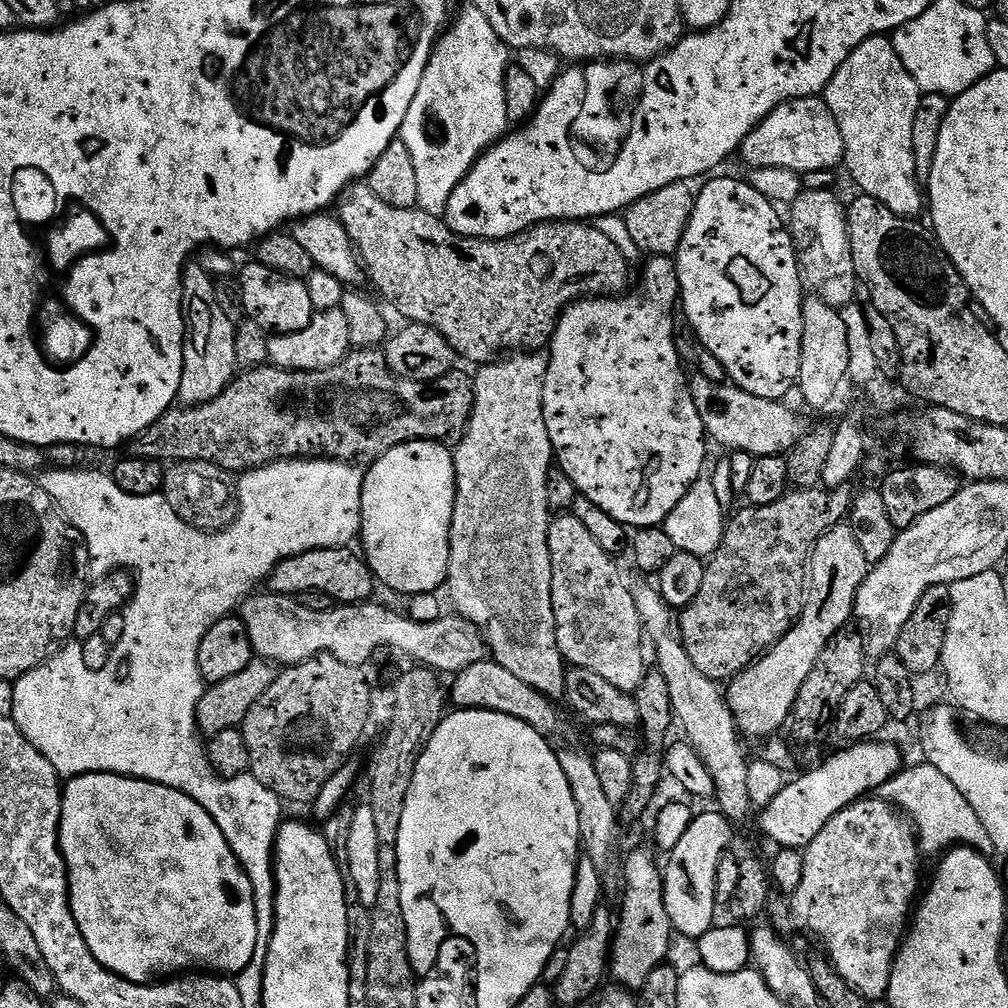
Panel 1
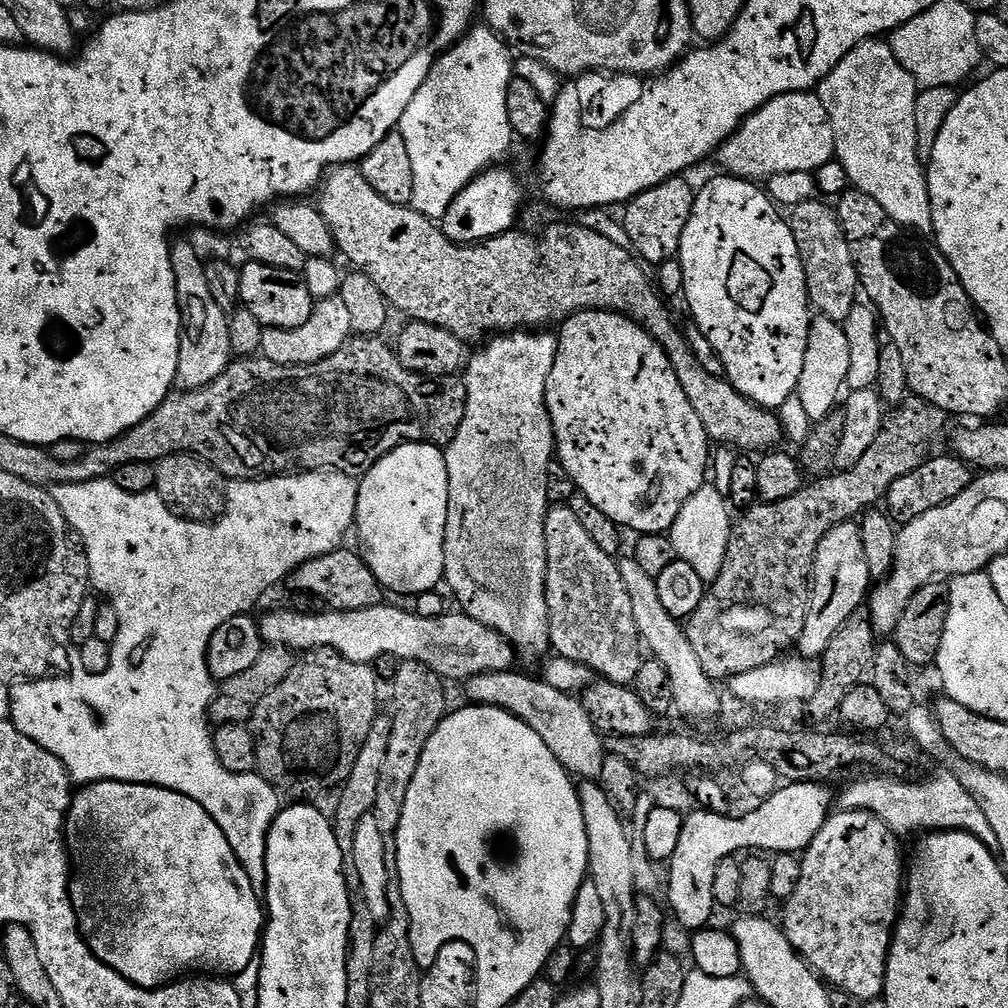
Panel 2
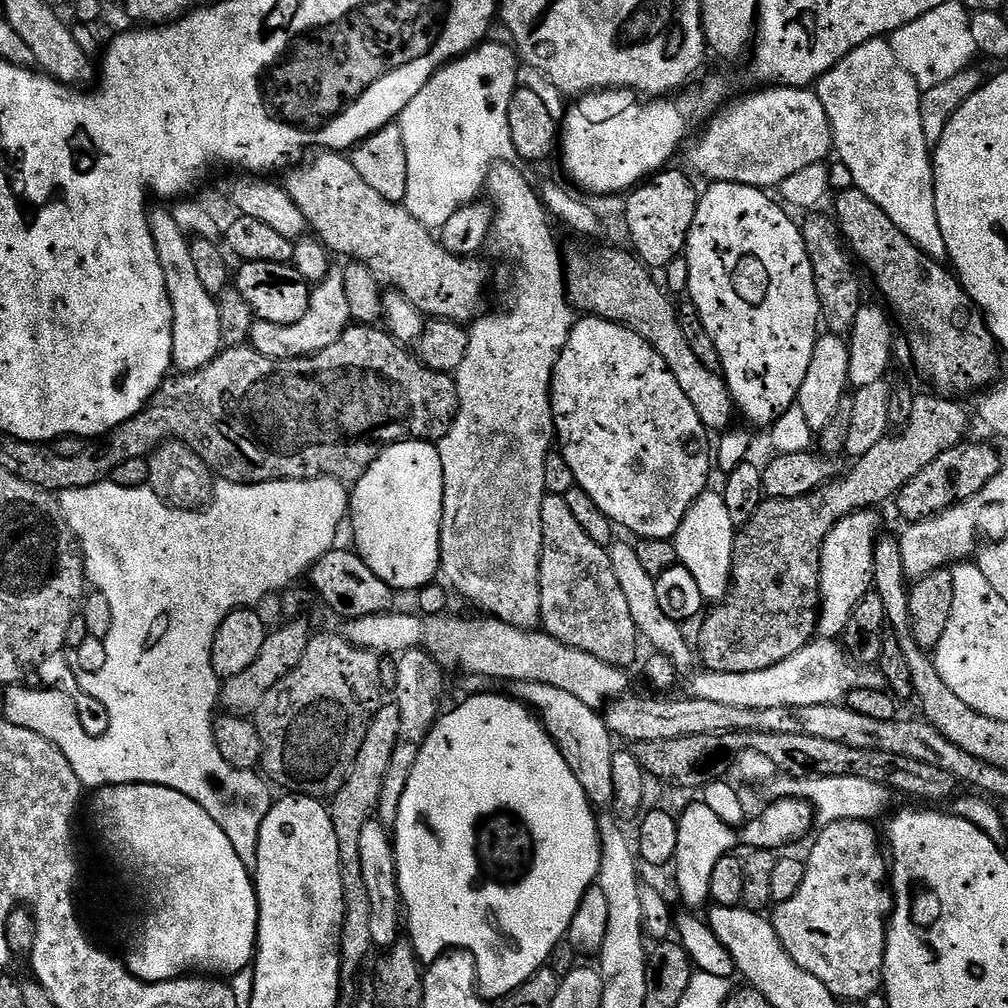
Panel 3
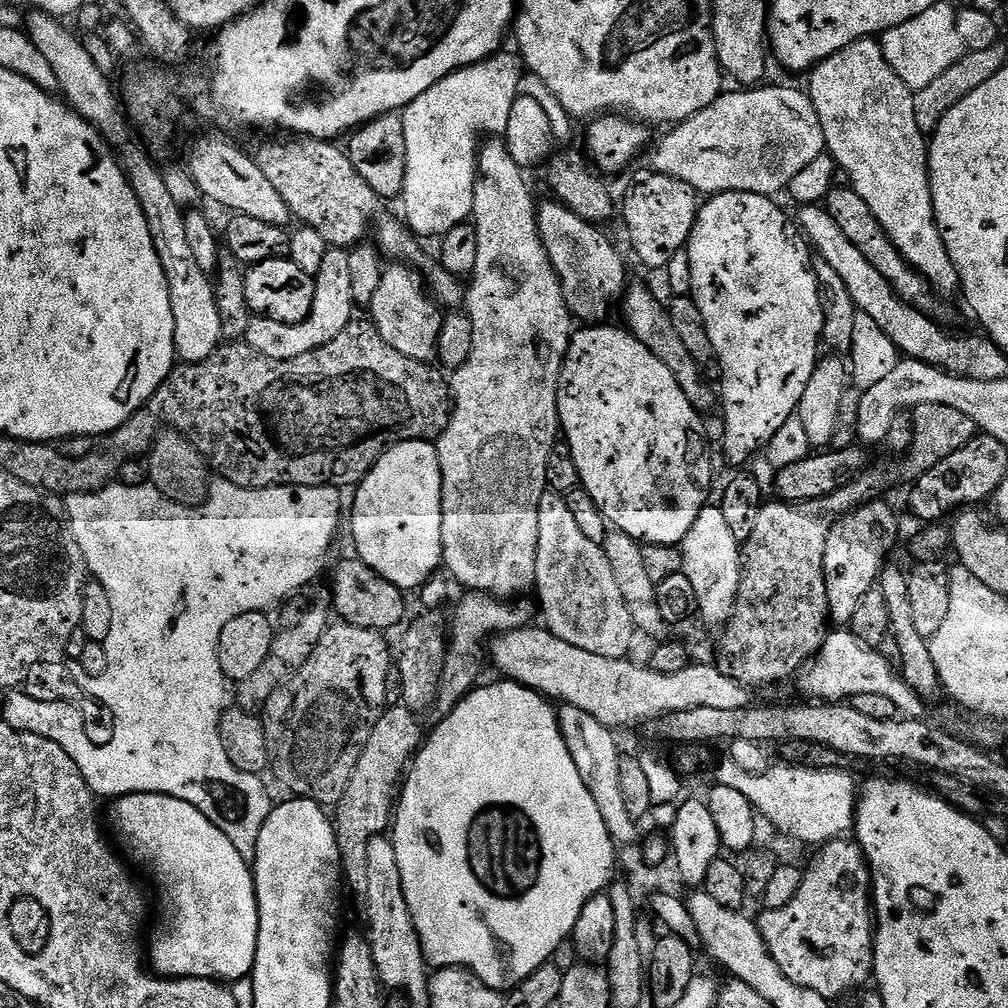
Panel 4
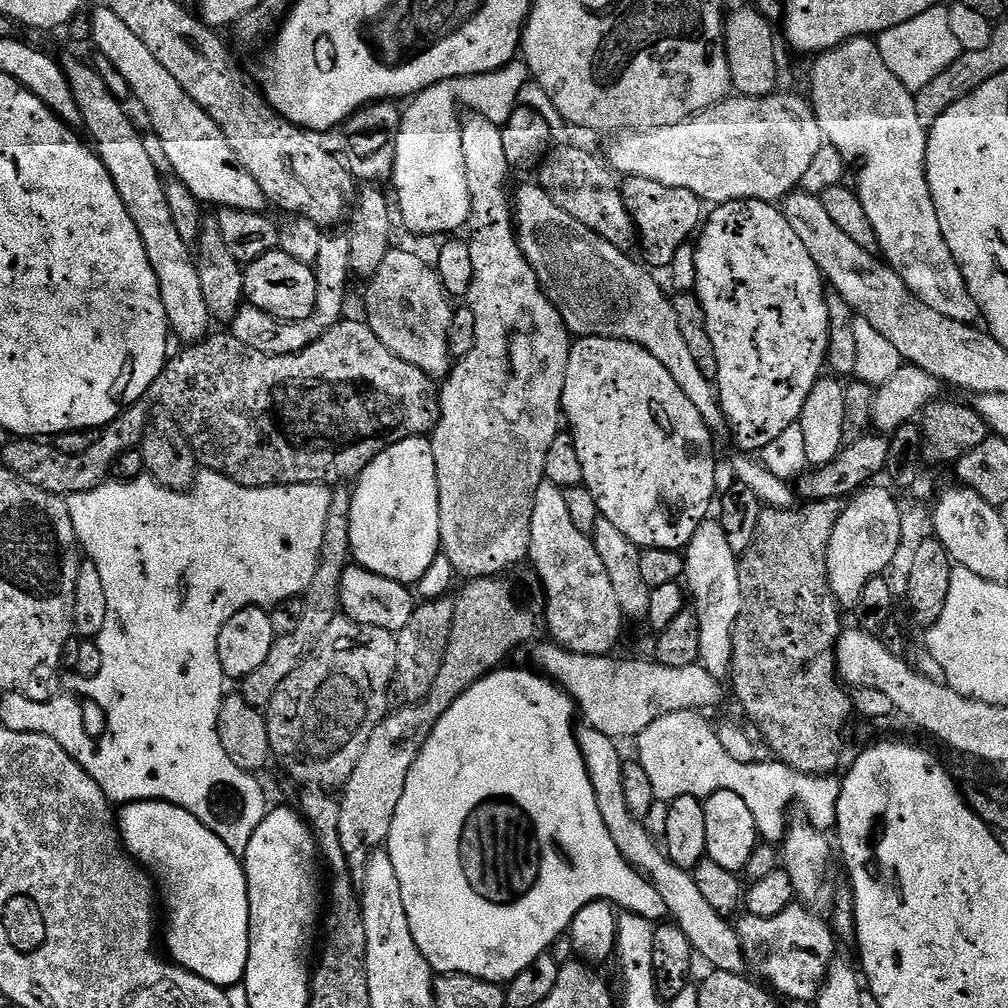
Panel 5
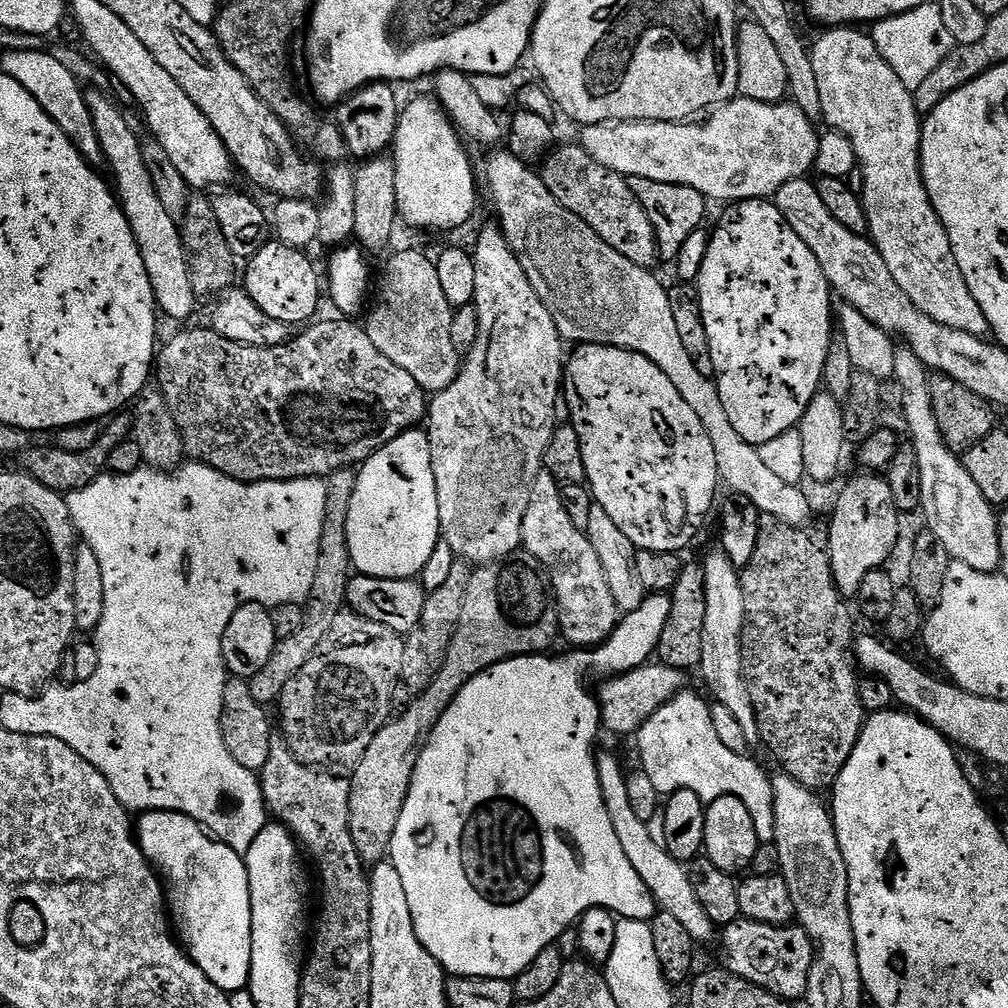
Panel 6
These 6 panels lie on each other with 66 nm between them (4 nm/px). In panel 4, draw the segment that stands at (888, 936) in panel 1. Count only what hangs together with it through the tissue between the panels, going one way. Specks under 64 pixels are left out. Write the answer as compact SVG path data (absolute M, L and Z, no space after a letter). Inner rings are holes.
M852 838L828 841L819 849L809 868L803 869L804 880L798 886L798 894L786 902L786 906L761 911L758 917L760 937L768 953L774 958L778 970L790 982L818 994L835 998L851 988L863 989L864 983L873 979L872 941L874 939L874 912L870 907L870 873L864 851Z

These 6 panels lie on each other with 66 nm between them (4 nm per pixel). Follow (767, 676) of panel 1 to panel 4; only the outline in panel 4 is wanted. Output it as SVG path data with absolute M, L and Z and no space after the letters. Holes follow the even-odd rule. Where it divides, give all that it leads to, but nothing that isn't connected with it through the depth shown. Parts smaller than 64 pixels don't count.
M877 498L855 508L847 516L841 516L826 538L824 573L826 574L826 598L831 623L836 626L851 625L854 610L866 590L877 587L880 570L885 567L888 551L900 536L900 524L896 512L883 499Z

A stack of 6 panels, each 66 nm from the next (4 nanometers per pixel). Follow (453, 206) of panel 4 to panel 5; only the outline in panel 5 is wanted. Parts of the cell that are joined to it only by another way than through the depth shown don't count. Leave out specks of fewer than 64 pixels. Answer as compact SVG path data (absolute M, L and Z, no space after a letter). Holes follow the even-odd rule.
M517 58L510 64L489 72L479 72L476 76L461 76L459 80L444 80L425 88L423 92L411 97L412 104L403 109L400 117L400 133L398 134L398 150L394 158L391 187L396 187L398 216L403 219L405 228L414 234L442 234L446 236L469 223L470 186L466 186L466 162L462 154L462 130L460 129L461 109L456 103L461 100L465 109L480 112L496 124L503 126L517 108L519 91L523 84L530 80L528 65L523 59Z

